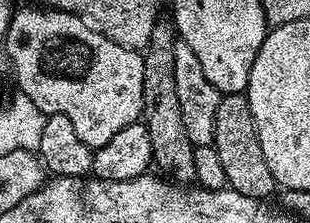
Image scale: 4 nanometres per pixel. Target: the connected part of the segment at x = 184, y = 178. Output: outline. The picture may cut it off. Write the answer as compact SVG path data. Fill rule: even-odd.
M161 20L154 24L154 32L150 32L150 40L143 51L142 121L146 132L150 132L155 169L177 183L188 184L195 179L195 146L190 136L186 136L186 124L182 124L182 107L178 105L178 84L174 84L174 48L177 41L176 28L171 21Z

